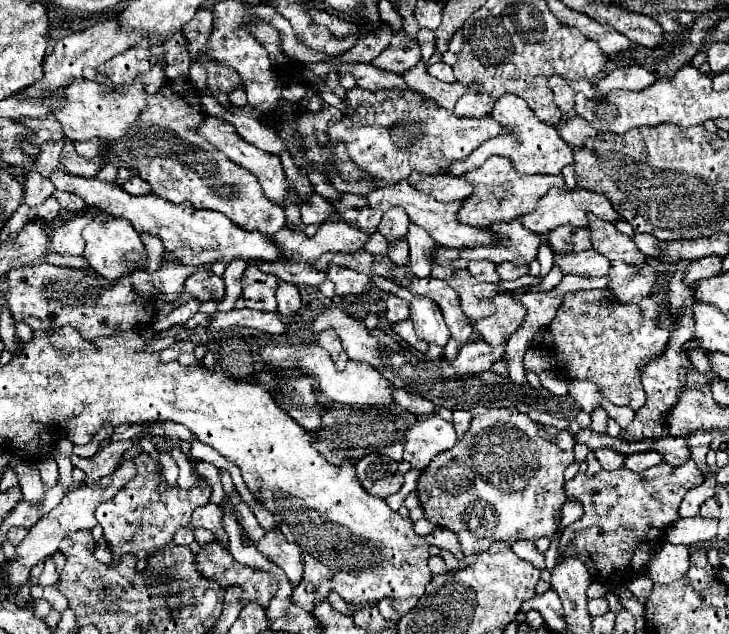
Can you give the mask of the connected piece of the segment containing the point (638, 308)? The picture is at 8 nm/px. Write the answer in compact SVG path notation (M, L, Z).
M576 290L564 296L554 320L548 330L552 334L552 344L548 350L556 358L556 372L564 376L564 380L586 380L598 386L606 400L616 406L630 406L638 410L646 402L646 392L640 382L640 374L644 366L660 358L666 350L670 330L662 326L662 318L666 318L666 310L662 310L662 298L658 294L646 296L640 304L624 304L616 298L610 298L610 290Z

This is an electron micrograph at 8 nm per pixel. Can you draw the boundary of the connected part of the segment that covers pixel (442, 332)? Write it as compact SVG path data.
M370 274L370 276L372 276L374 286L378 286L380 290L390 292L394 296L400 296L408 302L410 318L414 322L414 330L416 330L418 338L422 338L428 344L446 346L446 342L450 340L450 330L442 318L442 312L438 310L438 306L434 306L434 302L406 290L404 286L394 284L394 280L386 280L378 274Z

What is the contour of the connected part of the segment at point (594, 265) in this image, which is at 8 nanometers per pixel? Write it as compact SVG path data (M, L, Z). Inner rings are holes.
M586 250L568 256L556 256L554 264L558 264L566 274L590 274L590 276L606 276L610 272L610 260L596 250Z

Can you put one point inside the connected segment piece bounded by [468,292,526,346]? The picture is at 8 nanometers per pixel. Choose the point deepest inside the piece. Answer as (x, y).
(509, 314)

